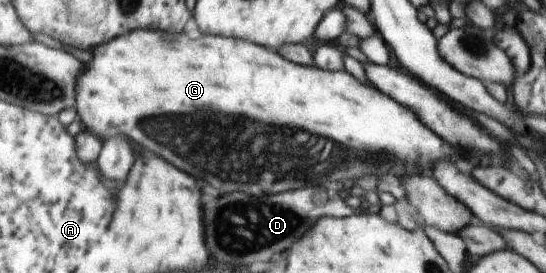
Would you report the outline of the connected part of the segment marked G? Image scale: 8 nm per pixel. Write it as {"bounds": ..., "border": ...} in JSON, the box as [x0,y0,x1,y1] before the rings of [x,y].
{"bounds":[77,30,455,194],"border":[[[131,30],[123,36],[117,36],[111,42],[99,44],[92,50],[93,58],[85,62],[85,70],[77,80],[77,114],[80,116],[83,130],[97,136],[102,142],[107,142],[111,138],[119,135],[128,136],[135,140],[143,148],[153,150],[157,156],[165,158],[167,162],[179,166],[181,170],[189,172],[195,178],[201,178],[205,182],[211,182],[217,190],[223,190],[225,194],[235,192],[235,190],[245,190],[247,194],[277,194],[285,190],[295,190],[295,188],[305,188],[311,186],[311,170],[313,170],[313,186],[321,186],[327,182],[343,182],[343,180],[359,180],[365,175],[375,174],[379,178],[383,174],[397,176],[397,174],[419,174],[423,170],[429,170],[429,166],[435,160],[449,158],[455,150],[447,146],[443,140],[439,140],[431,130],[427,130],[423,124],[415,120],[415,116],[387,98],[385,94],[371,90],[363,84],[359,84],[353,76],[347,72],[335,72],[321,70],[321,68],[307,68],[307,66],[297,66],[283,58],[281,54],[247,42],[247,40],[237,40],[237,38],[225,38],[225,36],[203,36],[199,40],[191,40],[187,34],[169,34],[169,32],[155,32],[155,30]]]}

